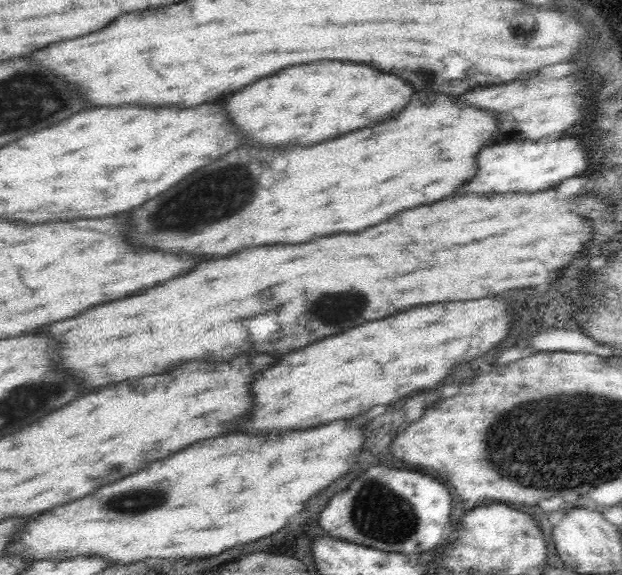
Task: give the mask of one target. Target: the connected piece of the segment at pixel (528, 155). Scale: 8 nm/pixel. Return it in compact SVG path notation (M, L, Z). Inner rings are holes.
M564 136L551 142L528 142L498 144L492 148L482 148L474 156L476 174L453 190L453 194L534 194L554 186L556 182L578 176L588 167L586 150L581 140Z

